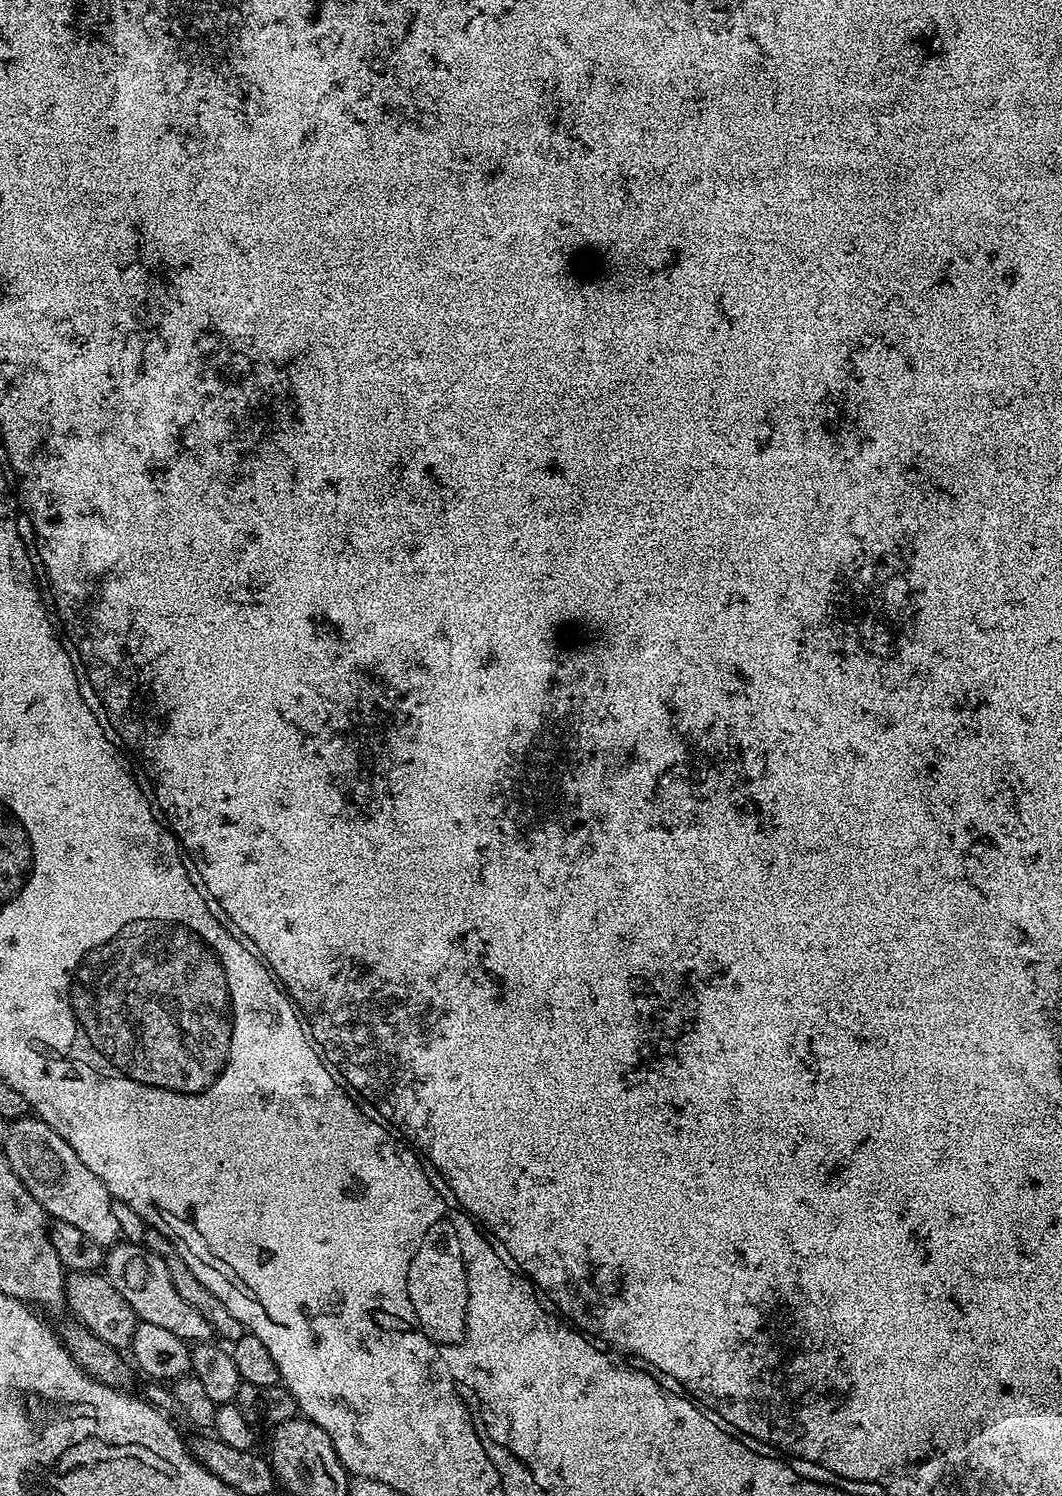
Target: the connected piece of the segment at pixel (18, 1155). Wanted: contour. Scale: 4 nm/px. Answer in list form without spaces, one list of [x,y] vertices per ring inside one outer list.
[[[32,1114],[11,1121],[2,1141],[2,1155],[52,1220],[70,1222],[94,1238],[94,1242],[105,1246],[121,1239],[118,1222],[114,1219],[113,1199],[106,1186],[102,1186],[98,1177],[82,1166],[82,1158],[78,1158],[78,1154],[74,1154],[65,1140],[46,1126],[46,1122]]]

